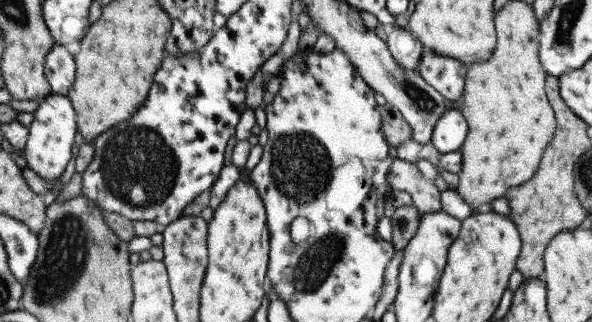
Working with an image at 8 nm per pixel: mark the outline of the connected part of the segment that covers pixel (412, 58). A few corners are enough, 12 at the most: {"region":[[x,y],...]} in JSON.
{"region":[[389,26],[386,42],[401,67],[418,71],[425,47],[411,31]]}

